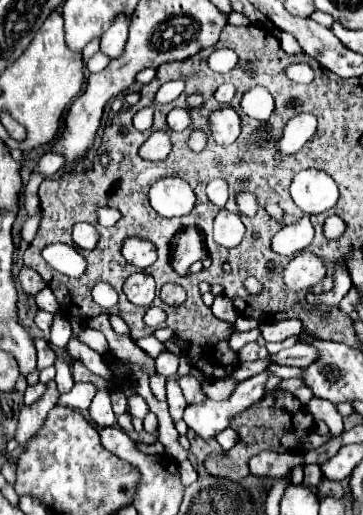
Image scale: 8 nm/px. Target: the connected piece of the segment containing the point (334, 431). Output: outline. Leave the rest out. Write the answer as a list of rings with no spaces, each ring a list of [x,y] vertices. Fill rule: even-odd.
[[[314,396],[314,398],[308,402],[306,408],[310,410],[310,414],[314,414],[314,418],[322,418],[322,420],[328,424],[332,436],[340,436],[340,434],[344,432],[342,416],[336,412],[336,408],[334,408],[334,404],[332,404],[330,400],[324,400],[324,398]]]

